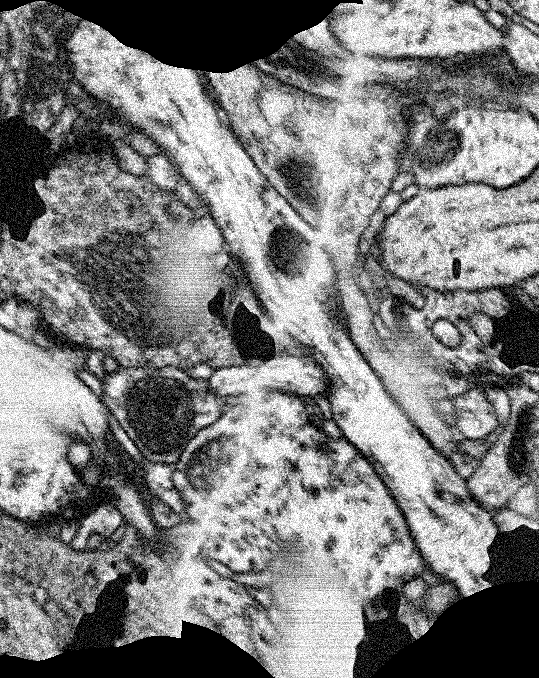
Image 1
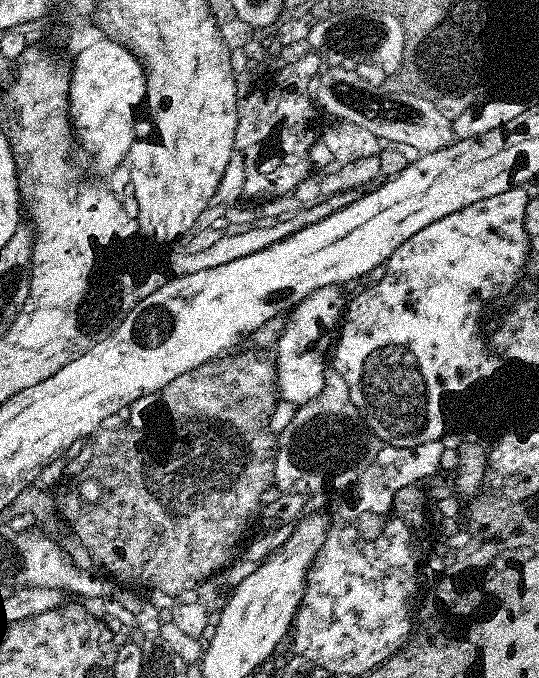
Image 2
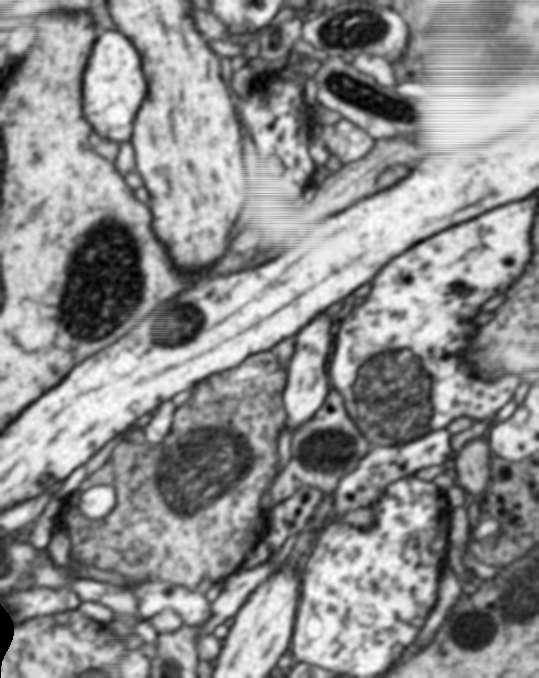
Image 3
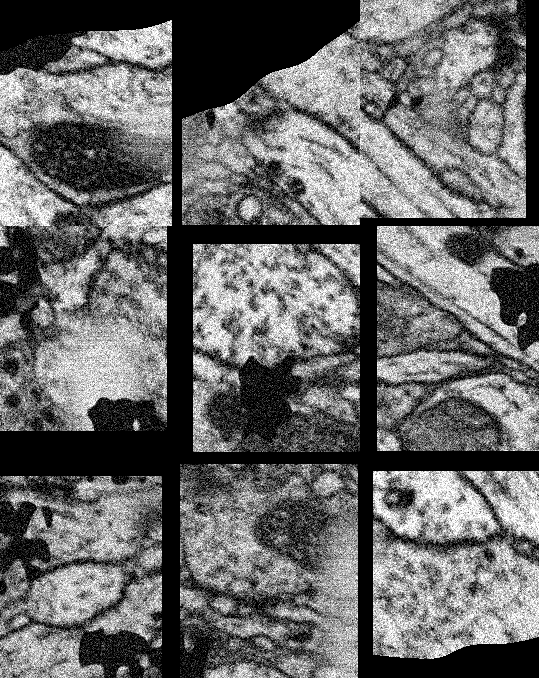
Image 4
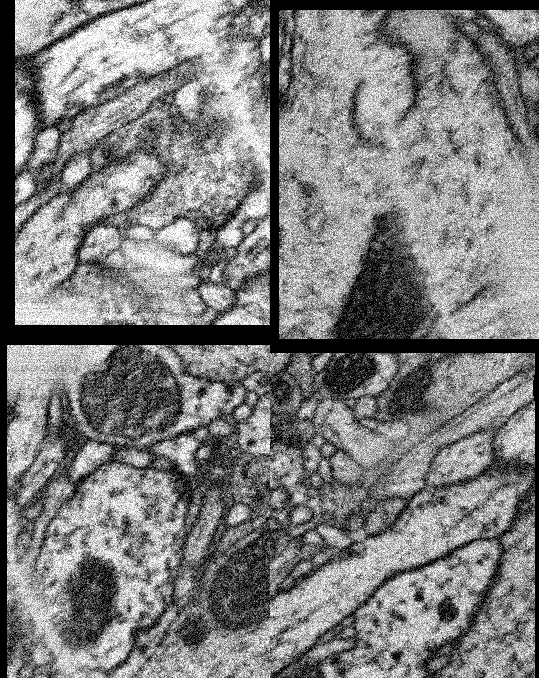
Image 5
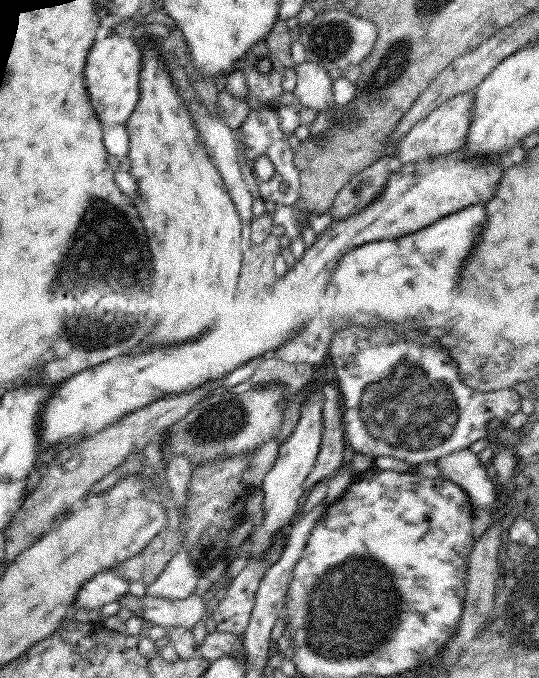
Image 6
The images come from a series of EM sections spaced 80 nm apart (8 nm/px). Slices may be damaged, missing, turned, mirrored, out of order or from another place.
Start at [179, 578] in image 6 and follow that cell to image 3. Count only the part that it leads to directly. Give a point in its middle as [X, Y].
[191, 607]

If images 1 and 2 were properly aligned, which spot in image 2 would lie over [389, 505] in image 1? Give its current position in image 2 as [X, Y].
[451, 219]

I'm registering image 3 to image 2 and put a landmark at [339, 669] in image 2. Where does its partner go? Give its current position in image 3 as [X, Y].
[341, 672]

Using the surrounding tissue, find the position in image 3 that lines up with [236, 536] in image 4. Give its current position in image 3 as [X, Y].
[182, 530]

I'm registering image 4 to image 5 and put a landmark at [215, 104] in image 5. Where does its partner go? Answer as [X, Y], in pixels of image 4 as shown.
[323, 518]

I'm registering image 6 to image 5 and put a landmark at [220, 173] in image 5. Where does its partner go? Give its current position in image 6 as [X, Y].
[215, 513]

